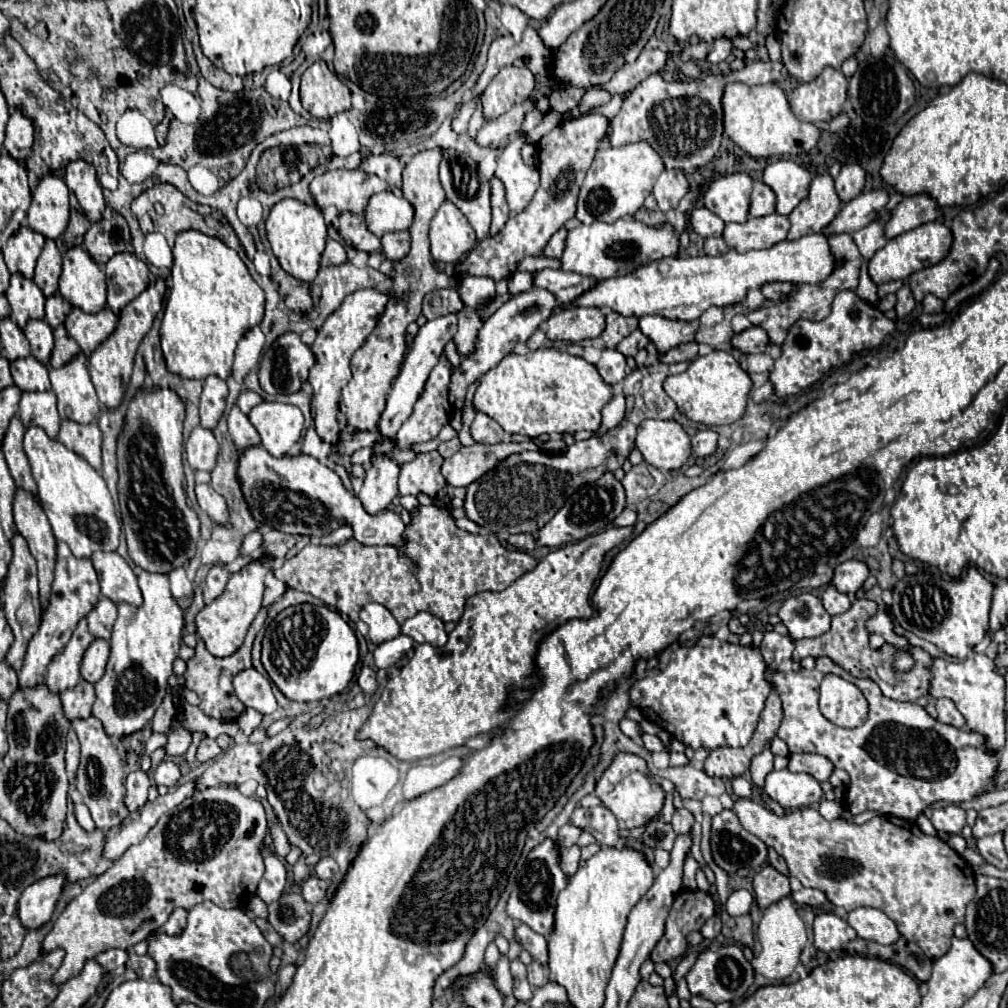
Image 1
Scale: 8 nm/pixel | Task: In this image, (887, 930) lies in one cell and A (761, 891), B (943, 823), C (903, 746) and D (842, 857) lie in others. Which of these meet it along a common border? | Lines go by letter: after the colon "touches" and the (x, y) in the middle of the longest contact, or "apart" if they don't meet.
A: apart
B: apart
C: apart
D: touches (883, 912)

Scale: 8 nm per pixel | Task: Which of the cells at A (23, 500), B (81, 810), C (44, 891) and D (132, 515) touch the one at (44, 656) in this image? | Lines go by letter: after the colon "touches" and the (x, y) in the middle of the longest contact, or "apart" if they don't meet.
A: touches (53, 573)
B: apart
C: apart
D: apart

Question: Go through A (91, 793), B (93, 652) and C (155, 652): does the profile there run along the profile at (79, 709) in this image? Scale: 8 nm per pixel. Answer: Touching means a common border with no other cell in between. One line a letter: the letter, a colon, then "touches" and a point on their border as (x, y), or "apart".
A: touches (80, 717)
B: touches (88, 681)
C: touches (94, 700)

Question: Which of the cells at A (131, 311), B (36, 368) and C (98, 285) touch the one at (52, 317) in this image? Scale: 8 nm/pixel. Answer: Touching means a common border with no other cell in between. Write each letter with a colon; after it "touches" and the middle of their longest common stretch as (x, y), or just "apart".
A: apart
B: apart
C: touches (65, 299)

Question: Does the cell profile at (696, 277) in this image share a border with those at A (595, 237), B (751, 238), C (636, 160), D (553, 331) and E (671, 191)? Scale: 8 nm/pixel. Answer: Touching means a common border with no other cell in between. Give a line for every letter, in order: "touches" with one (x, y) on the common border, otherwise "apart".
A: touches (637, 267)
B: touches (756, 248)
C: apart
D: touches (584, 306)
E: apart

